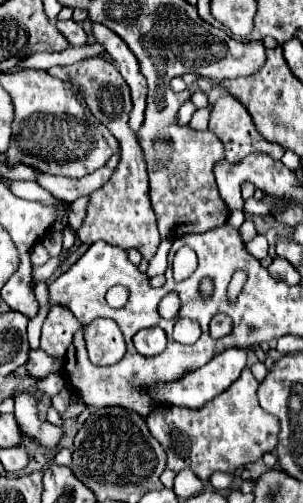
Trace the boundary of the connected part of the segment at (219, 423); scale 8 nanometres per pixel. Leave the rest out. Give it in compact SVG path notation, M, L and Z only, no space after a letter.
M245 368L223 394L199 410L171 406L153 412L147 418L147 426L167 452L167 468L173 472L189 468L207 482L213 472L235 472L257 462L267 450L273 450L277 446L279 422L277 416L267 414L259 406L257 386L259 382L253 380L251 370Z

